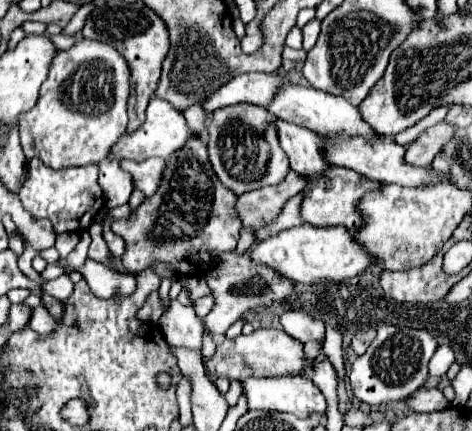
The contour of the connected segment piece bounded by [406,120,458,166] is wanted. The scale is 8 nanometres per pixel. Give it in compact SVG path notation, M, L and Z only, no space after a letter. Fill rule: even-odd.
M438 122L436 126L428 128L416 142L406 148L406 162L414 166L430 166L436 154L454 138L456 126L450 122Z

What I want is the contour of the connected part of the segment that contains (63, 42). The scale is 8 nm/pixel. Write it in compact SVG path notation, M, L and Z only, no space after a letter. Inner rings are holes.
M81 31L73 36L65 35L62 32L57 35L50 35L50 40L52 40L52 43L58 50L67 50L71 48L77 42L78 38L79 40L83 38Z

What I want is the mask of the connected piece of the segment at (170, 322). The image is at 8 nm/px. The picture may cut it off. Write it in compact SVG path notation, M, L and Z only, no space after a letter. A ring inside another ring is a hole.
M172 300L164 310L158 322L164 340L172 346L184 346L192 350L202 348L202 322L192 308L182 306L178 300Z

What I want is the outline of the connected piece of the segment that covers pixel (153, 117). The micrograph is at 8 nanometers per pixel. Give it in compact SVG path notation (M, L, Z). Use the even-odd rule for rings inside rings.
M154 96L146 110L146 122L134 134L130 134L130 136L124 134L110 150L110 156L132 158L132 160L146 160L152 156L170 158L170 154L180 150L188 142L188 138L190 138L190 130L188 130L184 114L180 110L176 110L174 106L170 106L170 102L162 102L162 98Z

